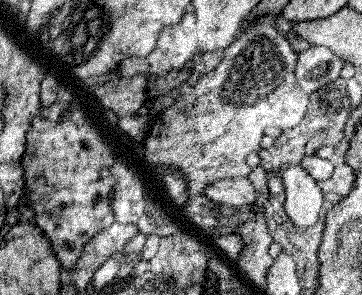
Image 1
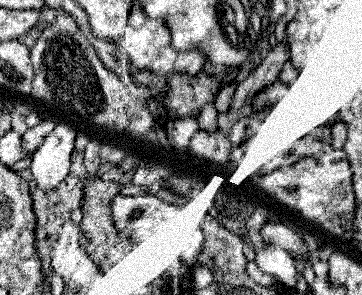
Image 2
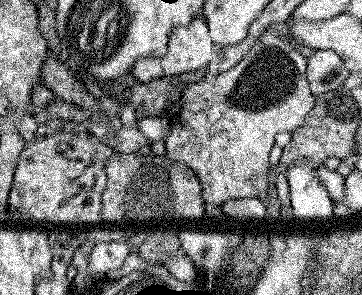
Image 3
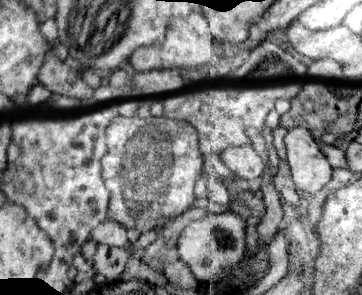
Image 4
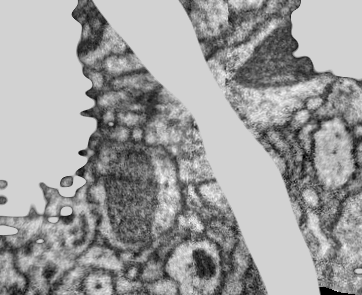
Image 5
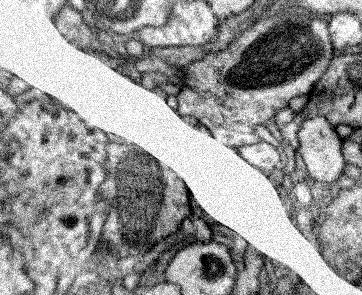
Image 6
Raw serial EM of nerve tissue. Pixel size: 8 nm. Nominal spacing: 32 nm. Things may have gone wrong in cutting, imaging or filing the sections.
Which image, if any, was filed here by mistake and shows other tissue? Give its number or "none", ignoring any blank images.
none

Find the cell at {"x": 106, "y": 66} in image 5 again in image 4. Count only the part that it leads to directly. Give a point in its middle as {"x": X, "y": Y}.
{"x": 187, "y": 40}

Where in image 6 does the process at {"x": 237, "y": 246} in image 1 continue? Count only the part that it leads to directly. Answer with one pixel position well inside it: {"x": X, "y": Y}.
{"x": 204, "y": 272}

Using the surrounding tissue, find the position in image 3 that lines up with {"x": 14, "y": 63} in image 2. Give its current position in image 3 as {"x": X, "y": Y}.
{"x": 322, "y": 69}

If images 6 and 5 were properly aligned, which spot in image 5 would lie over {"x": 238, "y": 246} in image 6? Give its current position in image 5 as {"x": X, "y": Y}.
{"x": 227, "y": 244}

